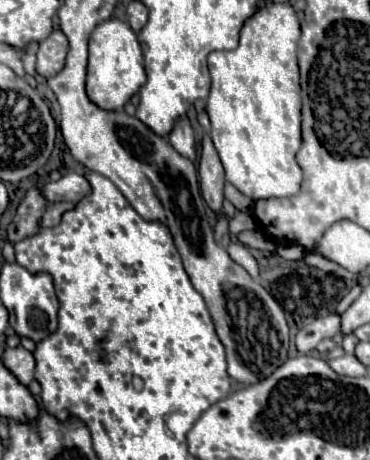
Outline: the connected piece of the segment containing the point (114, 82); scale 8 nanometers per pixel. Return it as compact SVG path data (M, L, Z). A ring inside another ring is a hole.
M109 18L97 24L89 40L89 66L87 66L87 96L93 104L105 110L121 110L125 102L139 92L145 84L143 52L137 34L119 18Z

